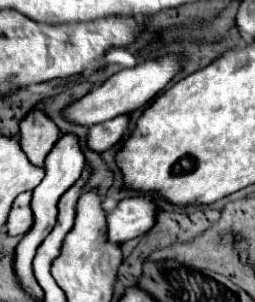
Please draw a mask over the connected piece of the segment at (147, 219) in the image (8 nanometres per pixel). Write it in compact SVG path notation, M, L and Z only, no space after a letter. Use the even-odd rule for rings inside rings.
M148 196L124 198L118 206L106 214L108 240L124 244L132 238L138 238L150 230L154 224L156 206Z

